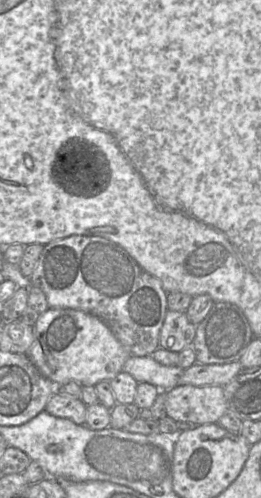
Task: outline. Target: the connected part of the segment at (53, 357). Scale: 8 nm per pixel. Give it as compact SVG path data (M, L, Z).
M48 308L37 319L34 325L34 341L27 355L40 373L55 385L76 381L82 386L95 386L104 380L110 382L123 371L123 365L130 357L127 349L99 318L76 309L58 308Z

